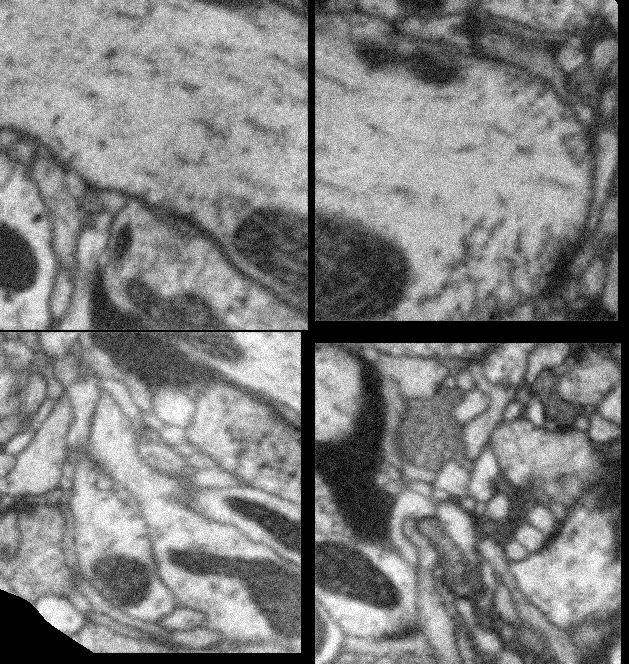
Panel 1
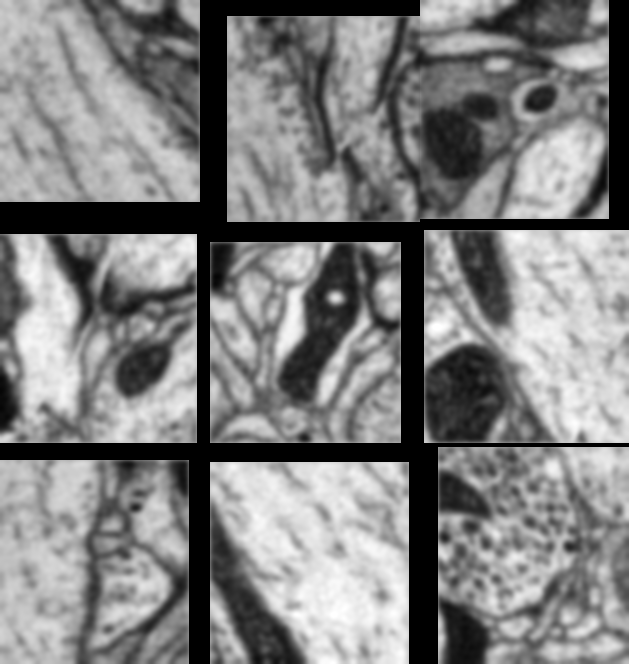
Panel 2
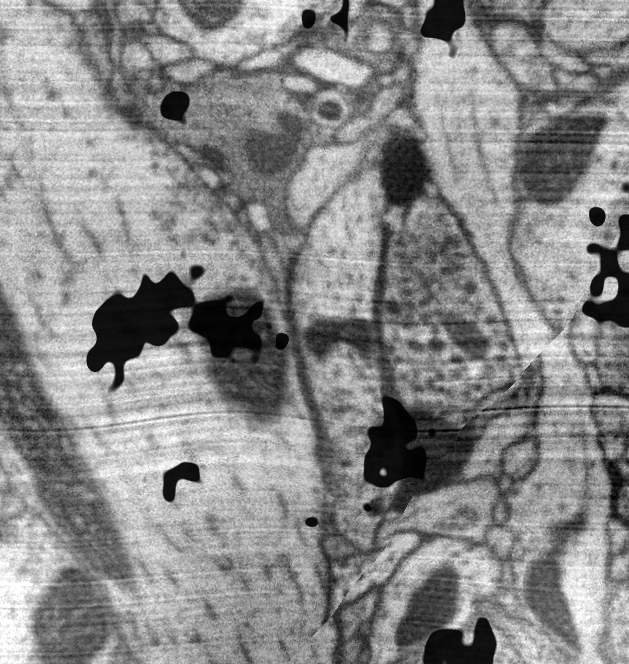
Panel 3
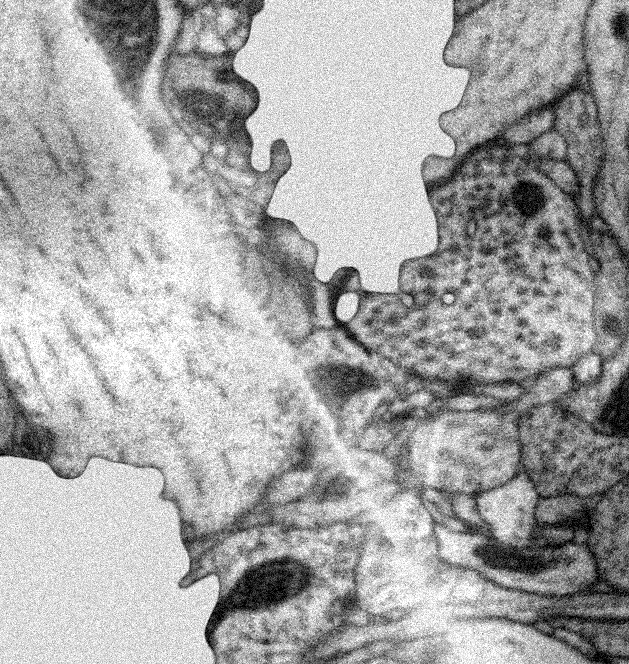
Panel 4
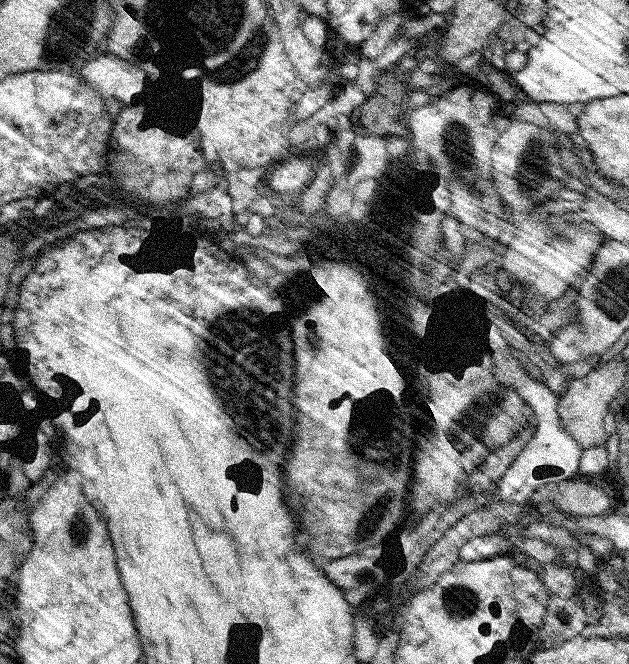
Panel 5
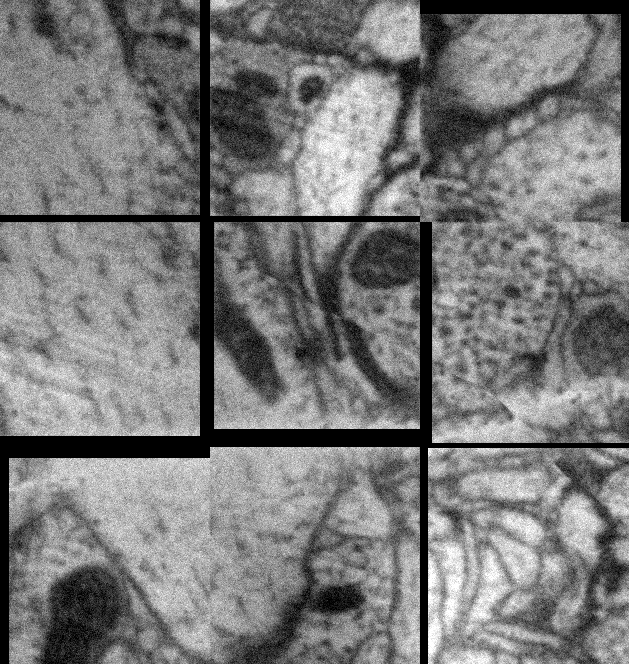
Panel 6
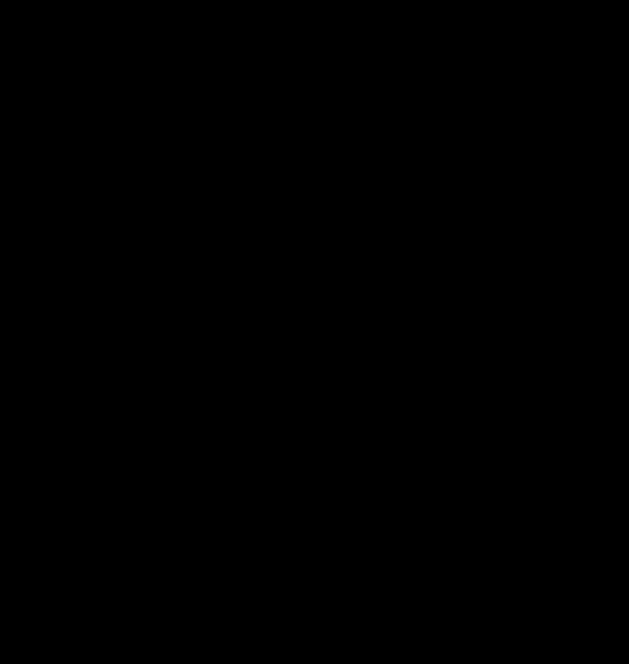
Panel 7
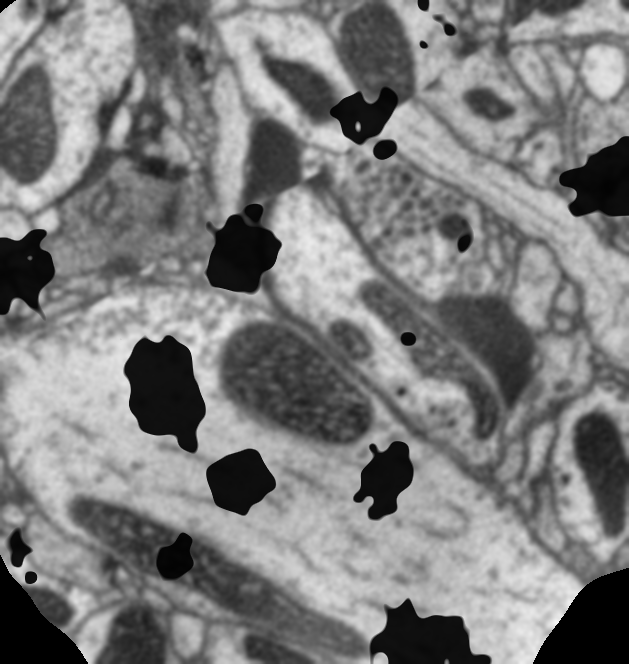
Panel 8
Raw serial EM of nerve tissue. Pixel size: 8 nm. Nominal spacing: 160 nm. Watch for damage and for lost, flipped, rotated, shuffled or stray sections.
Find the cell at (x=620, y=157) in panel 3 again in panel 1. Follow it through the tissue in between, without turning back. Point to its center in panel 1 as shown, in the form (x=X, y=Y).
(x=249, y=590)

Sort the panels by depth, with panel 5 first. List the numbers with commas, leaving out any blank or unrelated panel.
5, 1, 8, 3, 2, 6, 4

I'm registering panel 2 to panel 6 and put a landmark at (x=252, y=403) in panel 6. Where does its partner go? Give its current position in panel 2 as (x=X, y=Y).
(x=274, y=214)

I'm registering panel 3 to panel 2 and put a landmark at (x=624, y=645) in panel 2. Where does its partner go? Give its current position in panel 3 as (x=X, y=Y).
(x=609, y=406)

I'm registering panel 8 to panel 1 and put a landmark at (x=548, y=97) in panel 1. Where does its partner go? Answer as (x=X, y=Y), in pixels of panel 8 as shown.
(x=51, y=496)

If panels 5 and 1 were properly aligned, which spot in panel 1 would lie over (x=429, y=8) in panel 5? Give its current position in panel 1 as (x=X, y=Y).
(x=477, y=644)

